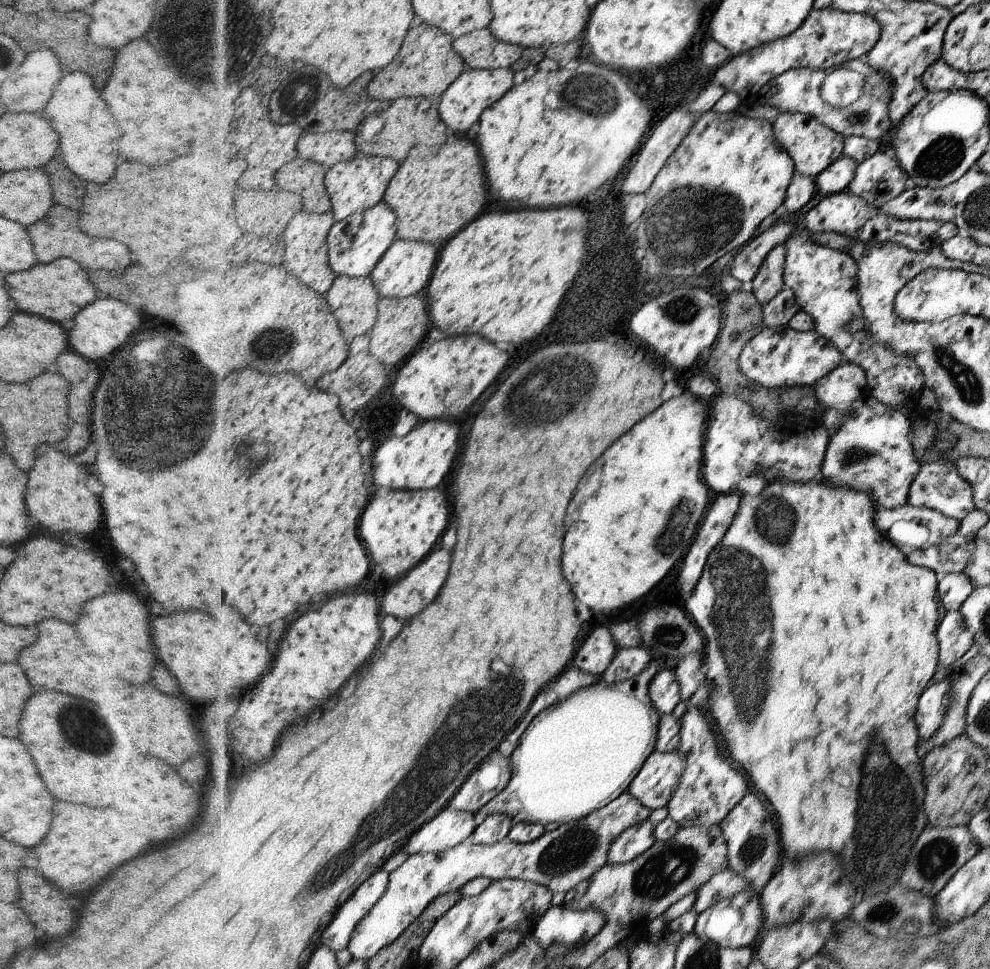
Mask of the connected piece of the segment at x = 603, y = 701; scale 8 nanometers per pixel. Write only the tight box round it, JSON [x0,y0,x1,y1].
[480,658,663,826]

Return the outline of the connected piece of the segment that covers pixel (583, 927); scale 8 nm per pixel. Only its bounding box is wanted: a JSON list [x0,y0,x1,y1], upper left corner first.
[532,905,605,949]

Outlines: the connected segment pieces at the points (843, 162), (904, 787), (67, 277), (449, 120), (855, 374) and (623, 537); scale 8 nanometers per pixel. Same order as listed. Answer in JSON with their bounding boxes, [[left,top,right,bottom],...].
[[814,156,857,196],[683,480,947,898],[5,257,100,323],[440,68,512,132],[816,360,867,411],[564,392,708,612]]

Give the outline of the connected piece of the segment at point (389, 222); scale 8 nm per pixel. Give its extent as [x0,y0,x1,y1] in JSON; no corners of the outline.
[329,200,398,277]

